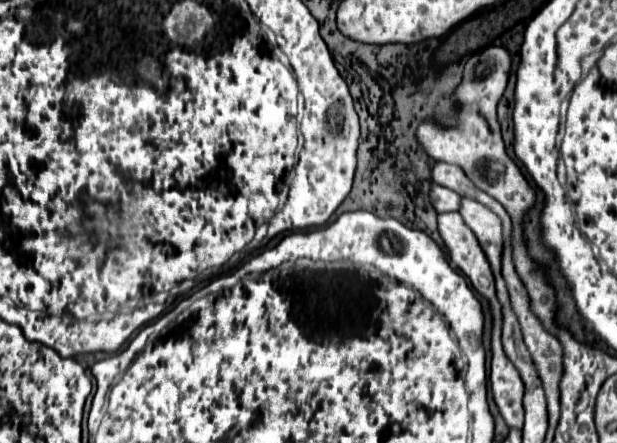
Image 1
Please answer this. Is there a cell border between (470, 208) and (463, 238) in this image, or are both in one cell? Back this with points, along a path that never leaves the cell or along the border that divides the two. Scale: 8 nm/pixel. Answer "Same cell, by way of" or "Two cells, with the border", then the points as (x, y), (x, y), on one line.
Two cells, with the border (458, 211), (466, 226), (472, 230), (474, 236), (478, 239), (490, 263), (495, 280)

